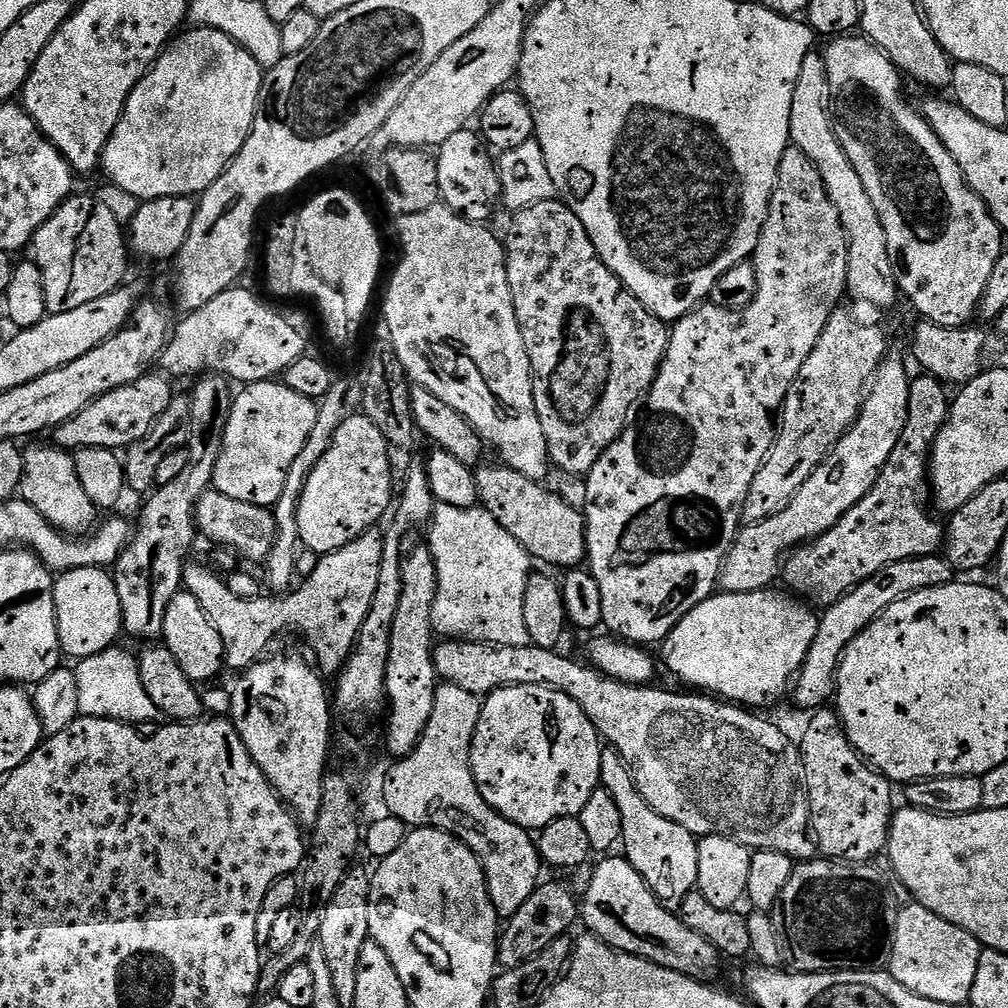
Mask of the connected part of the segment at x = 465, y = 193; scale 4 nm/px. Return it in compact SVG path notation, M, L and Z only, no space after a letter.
M472 130L453 134L440 145L436 165L440 187L439 199L450 210L465 216L467 220L473 220L475 224L488 222L492 216L492 207L500 200L500 170L483 139Z

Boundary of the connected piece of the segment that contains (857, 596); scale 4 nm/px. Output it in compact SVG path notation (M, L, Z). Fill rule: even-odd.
M943 555L910 558L878 570L878 574L859 584L838 603L823 609L819 617L818 634L794 684L797 706L808 708L807 710L820 710L827 705L824 704L827 700L829 703L833 699L836 691L836 671L840 668L844 651L854 642L854 638L858 638L858 634L862 634L862 630L869 628L894 602L904 599L911 592L937 588L943 584L953 583L953 580L954 569Z

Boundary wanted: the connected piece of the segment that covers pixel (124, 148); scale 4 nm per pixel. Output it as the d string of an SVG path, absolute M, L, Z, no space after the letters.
M192 26L189 29L189 32L187 30L181 31L169 43L168 47L160 53L160 57L156 59L155 64L152 65L152 69L141 78L138 86L134 86L134 90L124 107L122 118L118 122L118 126L114 126L114 134L104 147L102 172L108 175L107 179L111 183L116 184L122 190L126 190L126 194L136 197L137 201L140 202L157 200L167 196L195 197L197 194L203 194L223 174L225 168L228 167L228 163L238 154L238 150L242 150L254 122L254 114L258 106L258 94L264 81L265 69L260 68L255 58L226 34L203 26Z

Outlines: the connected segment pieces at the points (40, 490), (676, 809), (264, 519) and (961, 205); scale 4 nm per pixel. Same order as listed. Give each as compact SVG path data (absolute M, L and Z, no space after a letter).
M36 444L33 448L23 449L24 477L20 483L19 495L58 531L75 538L83 537L97 527L98 509L94 502L90 502L82 481L78 479L75 455L48 444Z
M448 638L435 645L432 653L432 661L436 667L437 677L441 681L450 682L462 690L470 690L470 694L478 697L485 697L488 693L499 688L509 688L510 686L546 686L566 694L590 718L590 722L600 733L603 743L618 752L624 759L626 766L632 772L633 780L636 783L642 798L662 816L670 822L677 823L678 826L685 827L693 836L703 838L706 836L721 836L730 838L749 850L761 852L762 850L774 850L778 854L786 854L794 862L807 862L817 855L818 849L816 841L810 831L812 827L812 815L810 814L810 802L808 801L808 788L804 784L804 763L800 757L800 749L795 739L791 740L782 729L776 724L771 724L768 720L763 720L760 714L749 710L744 706L737 706L732 702L721 702L708 694L689 694L684 692L667 692L664 688L657 686L637 686L634 684L623 684L617 680L610 680L606 676L601 676L595 668L579 664L576 660L571 660L568 656L563 656L563 651L555 648L539 648L531 642L526 646L498 646L497 644L482 644L479 642L469 642L463 638Z
M209 490L202 494L202 498L196 504L196 527L199 535L204 536L214 543L220 544L221 549L231 550L237 557L245 556L248 560L267 561L270 550L276 541L276 514L272 508L254 506L250 502L238 502L238 498L229 498L227 494L215 490Z
M860 34L838 36L825 44L828 45L822 48L822 55L832 95L830 111L836 137L854 170L858 170L858 178L862 178L862 186L866 186L866 194L870 194L878 218L882 218L890 258L896 265L897 289L908 295L909 302L924 315L921 317L927 323L947 328L971 325L986 282L990 282L998 258L1006 251L1006 234L998 222L994 222L982 198L974 194L950 150L942 146L938 134L934 134L926 122L923 111L904 100L905 81L894 61L877 44Z

